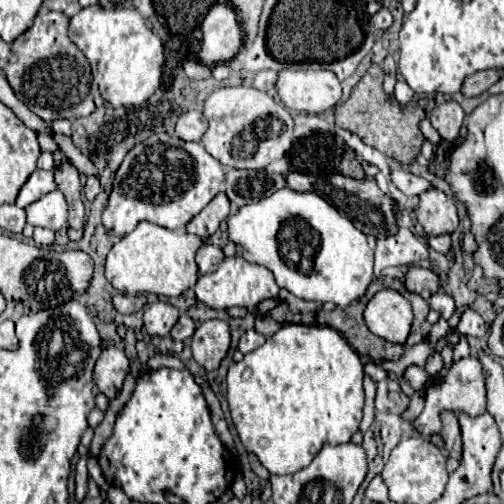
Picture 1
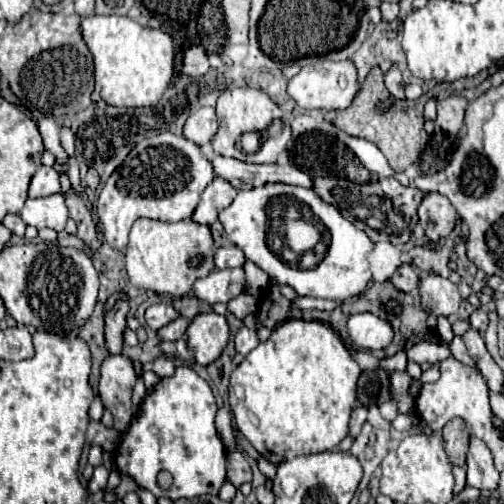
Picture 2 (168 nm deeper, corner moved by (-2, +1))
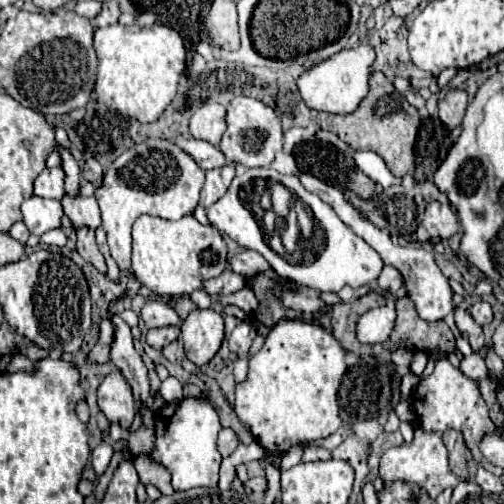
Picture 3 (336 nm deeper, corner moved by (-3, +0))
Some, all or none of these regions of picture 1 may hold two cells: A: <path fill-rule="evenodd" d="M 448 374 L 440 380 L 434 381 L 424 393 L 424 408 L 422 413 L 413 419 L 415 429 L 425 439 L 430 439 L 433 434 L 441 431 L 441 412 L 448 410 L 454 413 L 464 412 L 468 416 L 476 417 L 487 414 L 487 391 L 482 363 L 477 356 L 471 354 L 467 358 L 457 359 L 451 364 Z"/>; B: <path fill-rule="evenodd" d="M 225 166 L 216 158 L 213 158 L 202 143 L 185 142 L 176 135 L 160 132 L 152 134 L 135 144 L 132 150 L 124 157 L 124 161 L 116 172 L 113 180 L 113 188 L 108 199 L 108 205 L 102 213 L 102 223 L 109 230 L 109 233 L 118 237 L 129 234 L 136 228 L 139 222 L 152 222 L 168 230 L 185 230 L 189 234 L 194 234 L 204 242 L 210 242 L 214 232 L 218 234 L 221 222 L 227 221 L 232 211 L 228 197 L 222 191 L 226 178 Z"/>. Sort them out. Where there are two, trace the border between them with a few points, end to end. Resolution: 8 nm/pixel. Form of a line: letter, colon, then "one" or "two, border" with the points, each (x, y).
A: one
B: two, border (221, 191), (201, 210), (184, 229)

